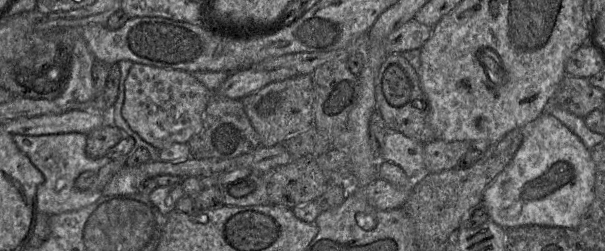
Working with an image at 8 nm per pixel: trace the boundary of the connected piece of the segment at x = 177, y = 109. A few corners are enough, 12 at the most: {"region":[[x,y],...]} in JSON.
{"region":[[134,63],[121,113],[161,151],[201,130],[211,92]]}

